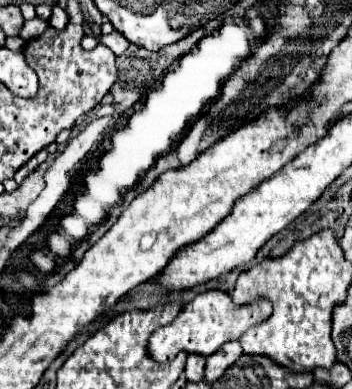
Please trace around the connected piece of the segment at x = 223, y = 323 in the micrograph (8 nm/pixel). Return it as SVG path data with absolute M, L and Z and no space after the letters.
M220 289L204 291L198 293L188 305L184 305L180 315L170 325L164 325L152 333L152 337L148 339L148 353L156 361L172 361L180 351L200 353L208 357L214 351L218 351L224 343L232 339L240 339L248 327L268 319L270 313L272 313L272 303L264 297L258 297L248 305L236 305L226 291Z

